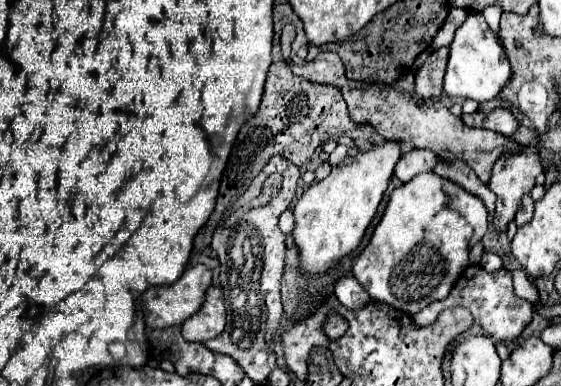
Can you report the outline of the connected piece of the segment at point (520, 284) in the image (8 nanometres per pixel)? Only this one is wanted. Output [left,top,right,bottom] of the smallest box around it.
[512,269,538,303]

